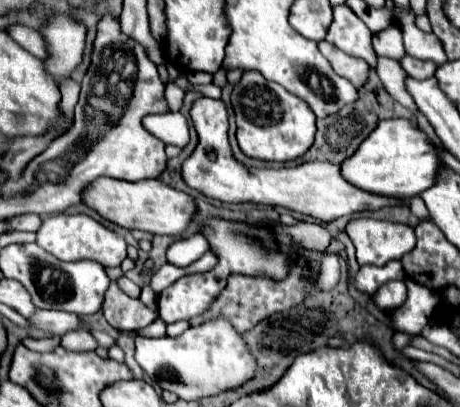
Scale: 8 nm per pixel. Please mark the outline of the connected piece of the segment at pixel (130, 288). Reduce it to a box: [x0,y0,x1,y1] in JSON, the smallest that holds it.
[119,276,141,298]

